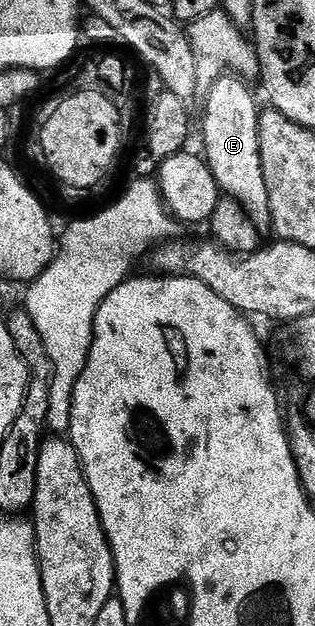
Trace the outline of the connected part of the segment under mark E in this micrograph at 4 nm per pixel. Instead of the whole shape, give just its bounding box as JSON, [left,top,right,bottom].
[202,75,273,235]

